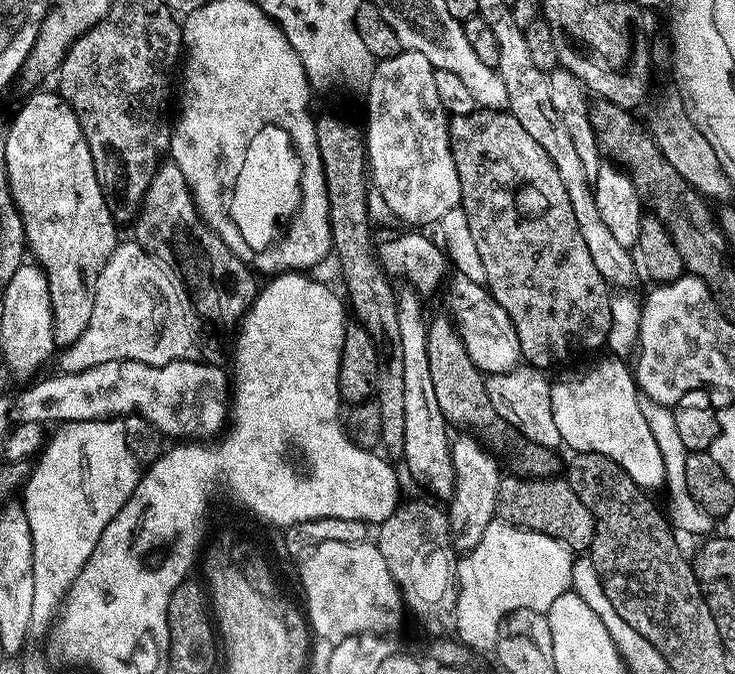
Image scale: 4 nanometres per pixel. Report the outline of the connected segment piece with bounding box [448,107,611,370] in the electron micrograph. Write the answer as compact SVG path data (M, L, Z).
M477 107L470 114L451 117L448 137L458 170L460 207L470 222L470 238L474 238L478 258L482 258L486 287L513 322L523 359L533 368L548 370L555 360L604 348L611 326L610 285L590 259L586 238L574 222L566 186L550 162L550 154L507 110Z

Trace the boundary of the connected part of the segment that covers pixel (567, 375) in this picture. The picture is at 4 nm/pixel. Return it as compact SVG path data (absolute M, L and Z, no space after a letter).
M600 360L597 364L588 364L585 368L576 368L573 372L564 372L557 380L551 381L550 406L554 410L554 422L558 425L558 434L565 445L569 444L573 453L597 452L612 459L630 478L645 490L665 487L662 451L654 440L654 434L646 424L639 400L641 393L633 369L620 360Z

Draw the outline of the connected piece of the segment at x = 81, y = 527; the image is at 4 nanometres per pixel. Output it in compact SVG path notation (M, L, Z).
M119 419L70 421L61 423L55 430L57 432L53 436L51 433L50 439L39 453L32 473L28 476L28 482L22 489L22 497L24 496L22 507L26 514L26 522L30 522L30 538L34 542L34 610L30 610L31 631L33 633L44 632L47 628L49 631L50 625L57 619L60 606L64 603L64 595L68 593L68 588L82 570L82 566L90 558L90 554L94 554L94 546L98 546L98 538L102 538L102 530L106 530L106 526L110 526L110 522L116 517L118 510L122 510L122 506L132 496L132 492L135 490L136 484L142 475L134 454L130 452L130 448L126 444L126 434L123 433L123 426Z

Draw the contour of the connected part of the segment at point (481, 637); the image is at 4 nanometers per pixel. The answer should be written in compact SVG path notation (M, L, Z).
M495 518L490 521L482 540L473 549L459 557L456 574L460 585L456 603L455 635L465 649L491 653L498 642L500 625L504 617L514 610L538 610L547 613L551 604L560 595L567 593L572 586L572 561L574 553L571 546L553 536L532 532L528 528L515 528L505 520Z

